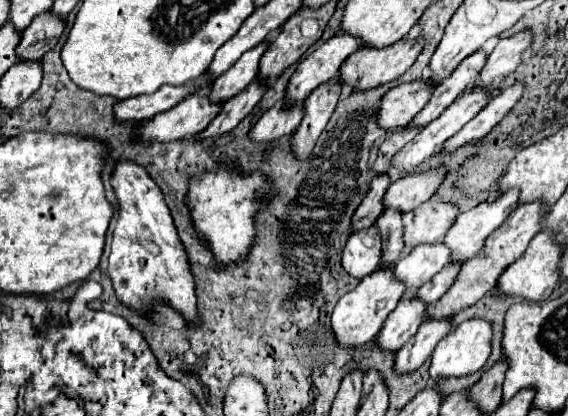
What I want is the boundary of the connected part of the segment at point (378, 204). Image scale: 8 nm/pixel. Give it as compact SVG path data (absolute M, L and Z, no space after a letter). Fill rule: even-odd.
M387 172L379 174L379 176L375 176L375 180L371 180L369 192L353 216L353 230L363 230L363 228L369 228L375 224L375 220L385 210L383 196L385 196L389 184L391 184L391 178Z

